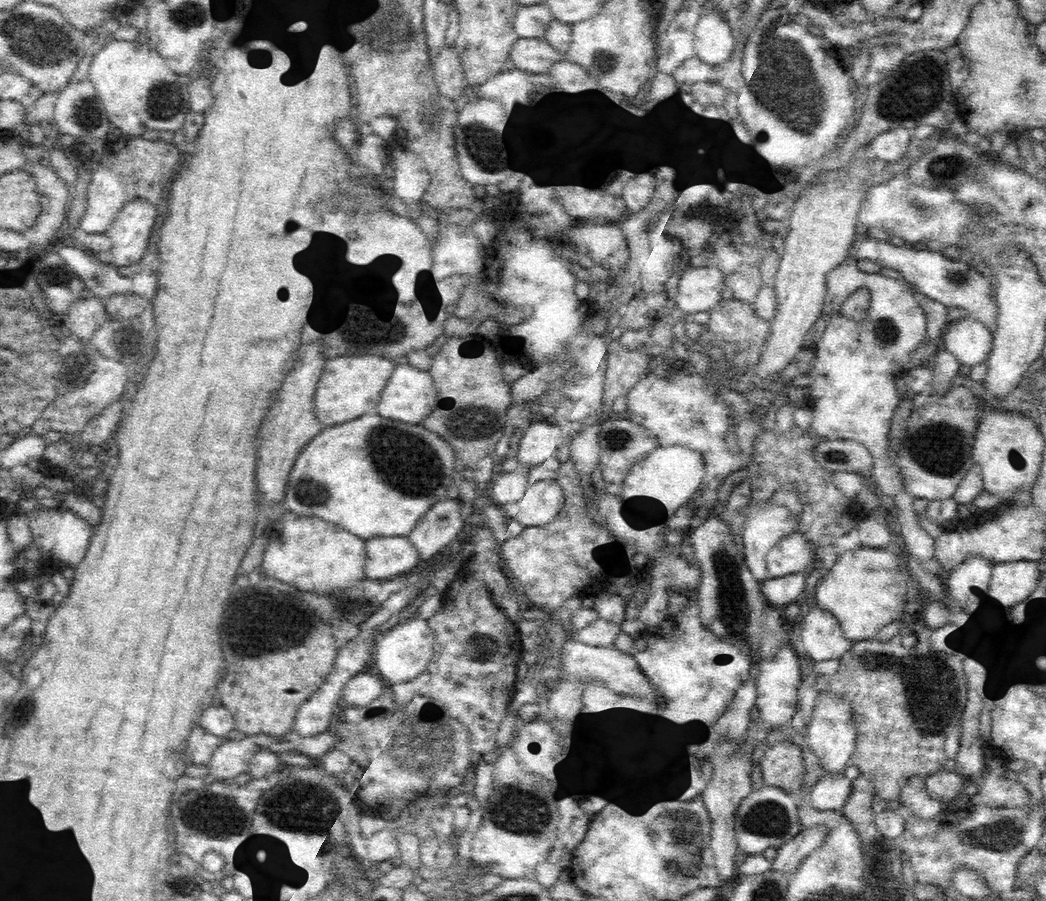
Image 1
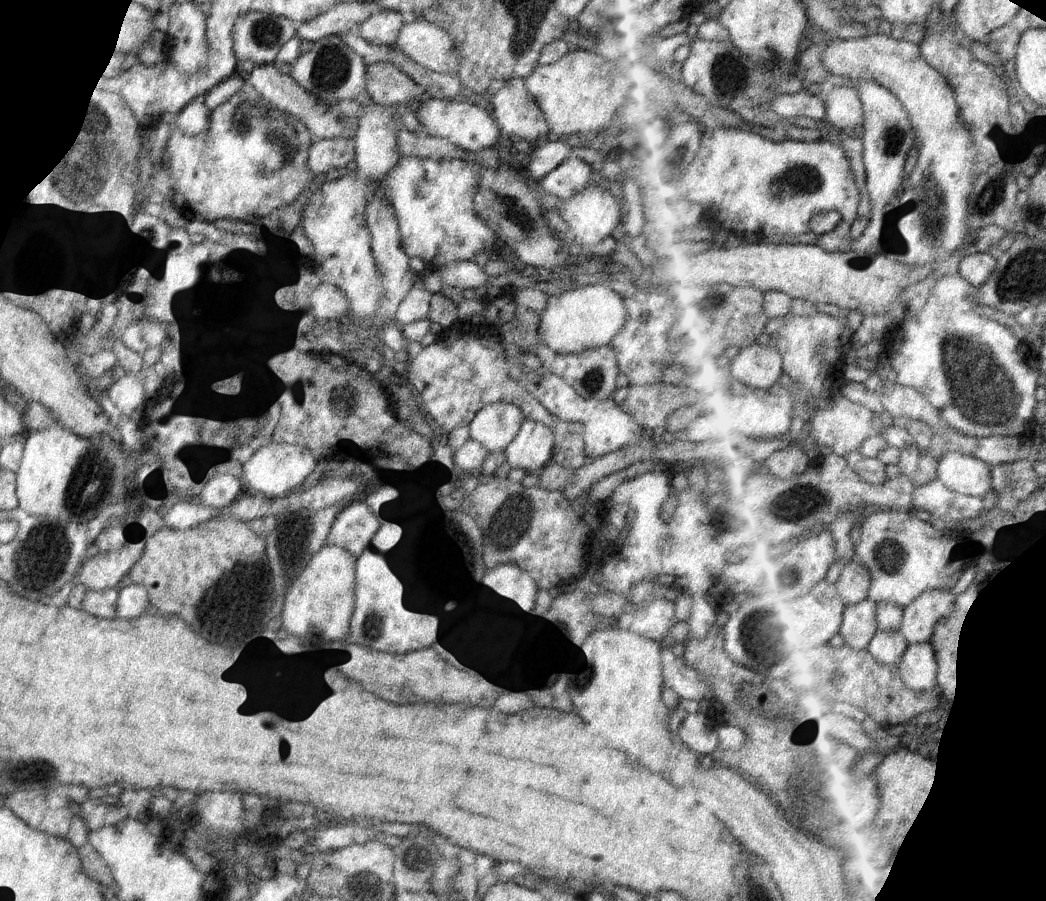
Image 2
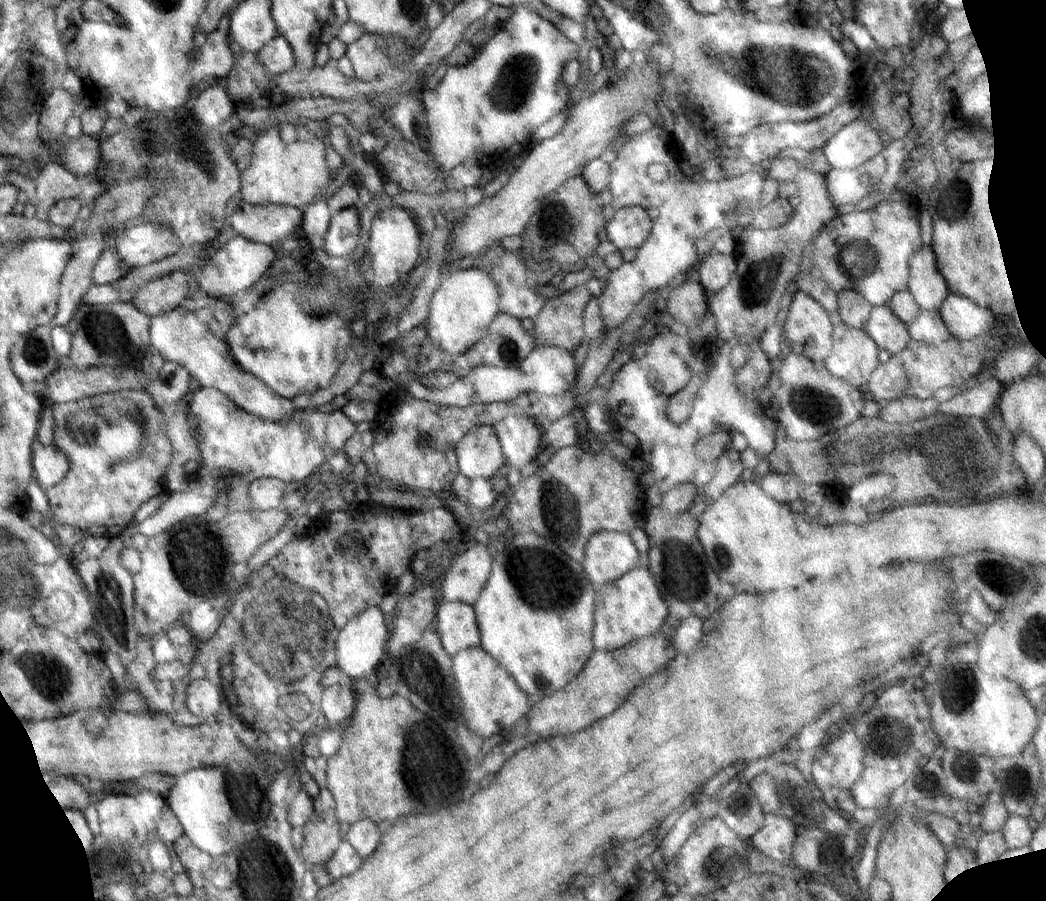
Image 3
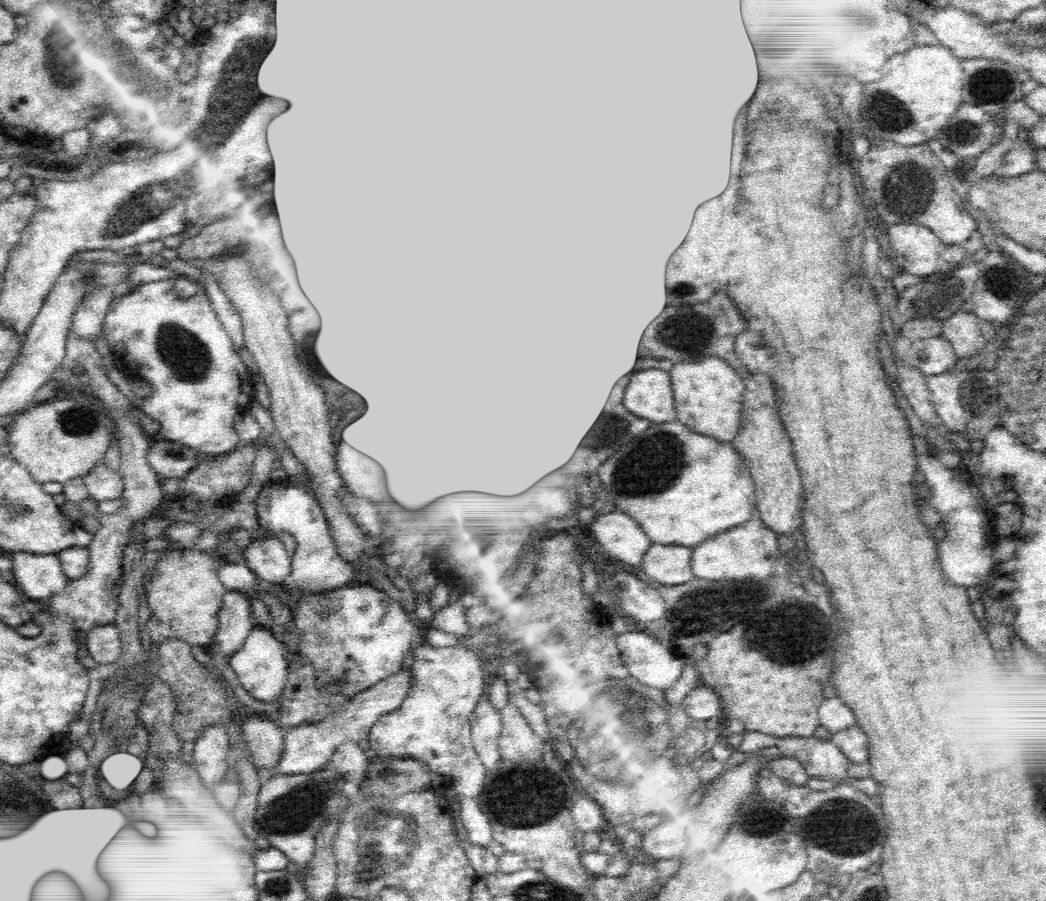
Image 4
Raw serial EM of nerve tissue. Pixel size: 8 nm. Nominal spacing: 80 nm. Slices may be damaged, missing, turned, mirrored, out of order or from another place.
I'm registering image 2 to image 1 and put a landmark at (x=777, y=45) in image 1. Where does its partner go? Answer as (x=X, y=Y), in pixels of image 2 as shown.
(x=1010, y=411)

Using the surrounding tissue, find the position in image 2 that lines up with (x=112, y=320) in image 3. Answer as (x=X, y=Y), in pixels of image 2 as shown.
(x=342, y=69)

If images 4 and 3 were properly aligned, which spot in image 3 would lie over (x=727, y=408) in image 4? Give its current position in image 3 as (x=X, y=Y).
(x=624, y=637)

